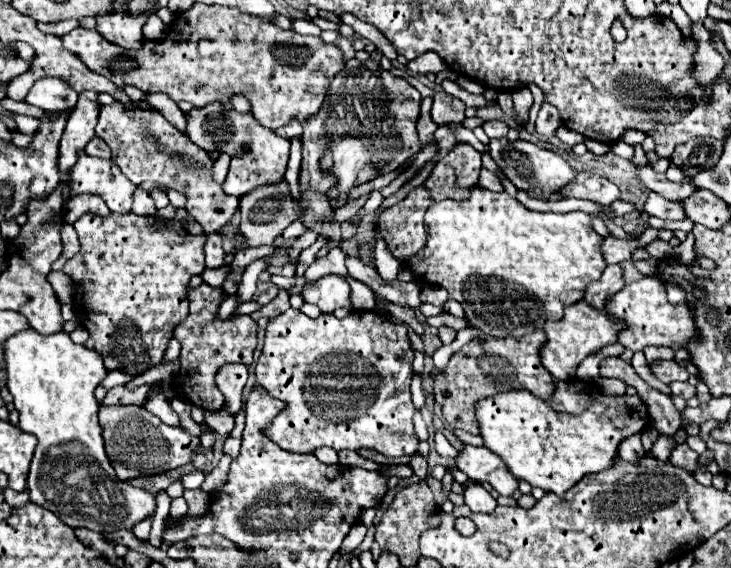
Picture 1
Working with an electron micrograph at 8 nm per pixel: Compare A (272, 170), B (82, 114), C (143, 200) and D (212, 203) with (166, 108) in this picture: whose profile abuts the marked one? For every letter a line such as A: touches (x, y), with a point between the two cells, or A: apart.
A: touches (186, 122)
B: apart
C: apart
D: touches (167, 119)

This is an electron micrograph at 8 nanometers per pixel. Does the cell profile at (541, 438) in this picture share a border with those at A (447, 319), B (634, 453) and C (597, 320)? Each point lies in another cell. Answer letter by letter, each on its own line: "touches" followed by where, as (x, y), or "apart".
A: apart
B: touches (624, 439)
C: touches (565, 379)

